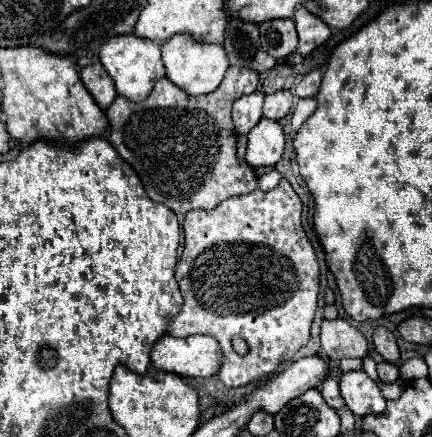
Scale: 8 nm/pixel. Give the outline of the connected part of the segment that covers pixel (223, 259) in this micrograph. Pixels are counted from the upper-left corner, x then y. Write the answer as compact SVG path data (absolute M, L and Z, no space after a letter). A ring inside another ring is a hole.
M282 179L280 185L272 191L256 189L250 195L230 197L222 201L212 213L192 211L184 219L184 251L176 261L176 281L180 285L184 305L178 317L172 319L168 335L172 337L190 337L190 335L212 335L220 341L224 351L224 363L218 371L220 381L226 387L240 387L262 377L272 375L278 365L296 355L300 347L310 339L310 325L316 313L318 303L318 259L314 247L310 245L302 223L302 201L292 189L292 185ZM242 335L248 345L248 355L238 355L230 339Z

